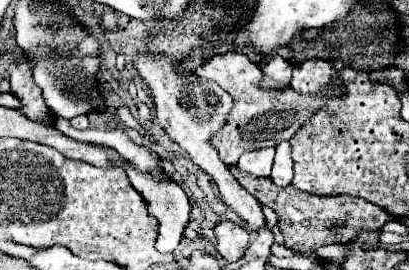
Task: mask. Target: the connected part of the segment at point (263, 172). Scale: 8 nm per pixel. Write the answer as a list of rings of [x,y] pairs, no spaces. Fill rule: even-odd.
[[[275,149],[254,150],[250,153],[244,153],[238,161],[238,169],[248,171],[256,177],[270,177],[274,156]]]

